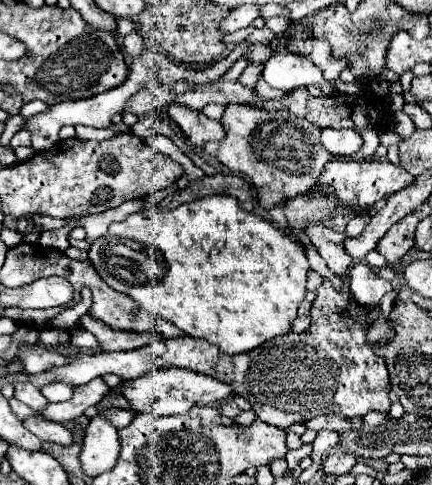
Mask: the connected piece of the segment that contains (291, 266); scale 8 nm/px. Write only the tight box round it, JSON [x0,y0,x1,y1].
[89,196,307,354]

